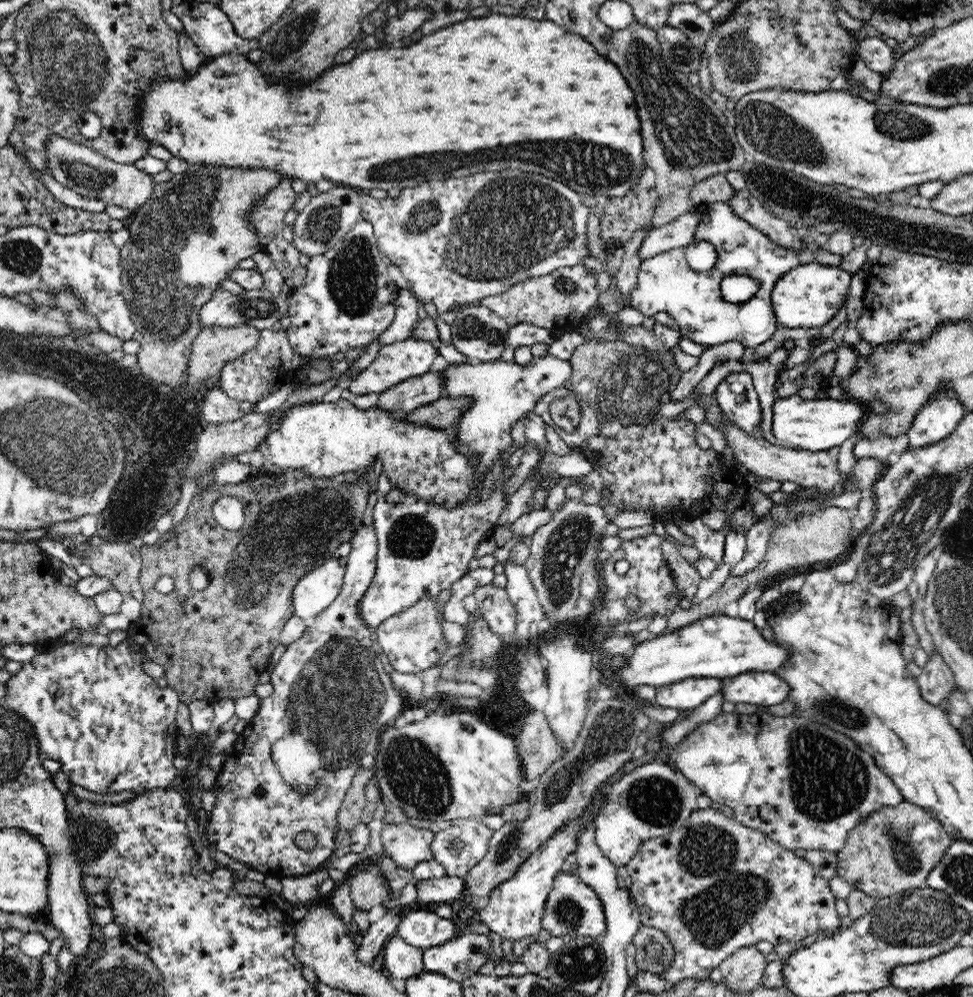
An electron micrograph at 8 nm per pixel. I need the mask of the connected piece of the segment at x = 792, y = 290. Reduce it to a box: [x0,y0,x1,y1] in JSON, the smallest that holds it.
[772,264,852,328]

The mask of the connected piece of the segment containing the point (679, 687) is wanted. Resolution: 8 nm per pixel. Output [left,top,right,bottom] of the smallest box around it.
[654,677,720,713]

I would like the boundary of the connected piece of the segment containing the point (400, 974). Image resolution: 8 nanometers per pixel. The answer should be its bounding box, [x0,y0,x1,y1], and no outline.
[383,935,426,980]

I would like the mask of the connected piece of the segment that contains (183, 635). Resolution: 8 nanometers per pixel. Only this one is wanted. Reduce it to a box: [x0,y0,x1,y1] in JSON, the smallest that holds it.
[125,469,370,705]

